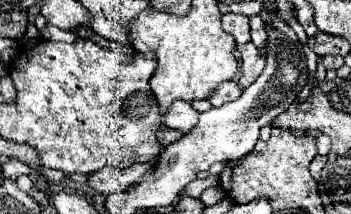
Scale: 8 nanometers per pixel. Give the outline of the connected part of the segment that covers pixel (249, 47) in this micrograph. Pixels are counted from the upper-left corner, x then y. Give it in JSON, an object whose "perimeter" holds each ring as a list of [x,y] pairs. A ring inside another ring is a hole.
{"perimeter":[[[248,42],[248,44],[238,46],[238,52],[240,52],[240,56],[242,56],[242,66],[240,66],[242,76],[240,76],[240,80],[238,80],[238,86],[244,90],[246,86],[250,86],[250,84],[258,78],[258,74],[260,74],[262,68],[266,66],[266,54],[270,52],[270,46],[268,46],[268,42],[266,42],[264,52],[260,52],[252,42]]]}

